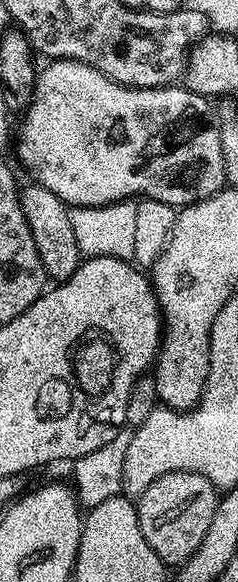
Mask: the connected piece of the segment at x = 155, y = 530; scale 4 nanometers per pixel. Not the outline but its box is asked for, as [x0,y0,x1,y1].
[138,472,218,565]

